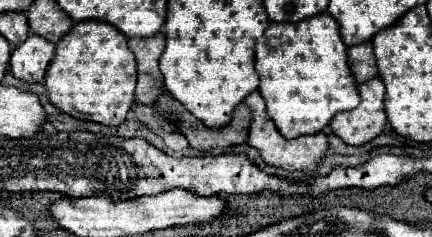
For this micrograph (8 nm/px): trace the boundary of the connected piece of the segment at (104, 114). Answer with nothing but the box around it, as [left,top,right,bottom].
[45,21,137,125]

